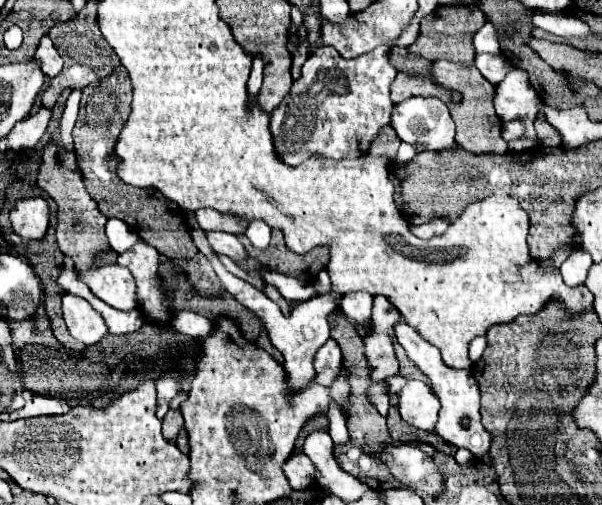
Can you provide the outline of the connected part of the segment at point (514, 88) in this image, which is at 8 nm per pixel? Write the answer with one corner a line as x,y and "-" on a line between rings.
511,67
507,77
497,85
495,89
495,111
499,115
499,119
511,121
515,117
521,117
527,125
527,133
523,139
509,143
511,151
527,151
533,145
535,139
535,129
533,129
533,121
537,115
537,91
533,89
533,85
529,83
529,77
525,71

